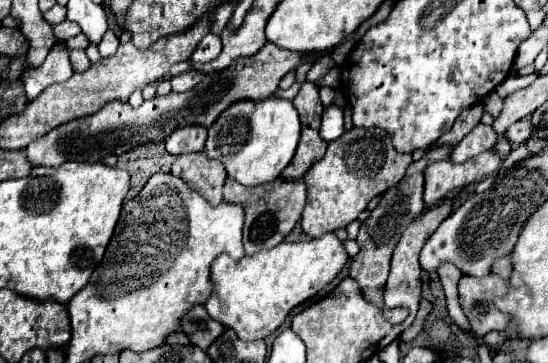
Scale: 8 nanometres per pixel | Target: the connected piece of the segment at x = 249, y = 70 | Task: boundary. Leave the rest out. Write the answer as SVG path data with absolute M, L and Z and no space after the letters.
M267 43L259 53L253 57L243 57L231 65L231 69L223 69L213 75L205 75L205 79L187 93L169 93L167 97L155 97L143 101L137 109L123 101L109 101L101 111L95 115L69 121L65 125L55 127L47 135L33 141L25 151L31 163L35 165L49 165L59 167L67 161L89 161L97 163L103 161L107 155L123 155L143 143L161 143L165 141L175 129L187 125L209 125L233 103L237 101L263 101L271 97L277 89L281 77L293 71L301 63L301 53L279 49L273 43Z

